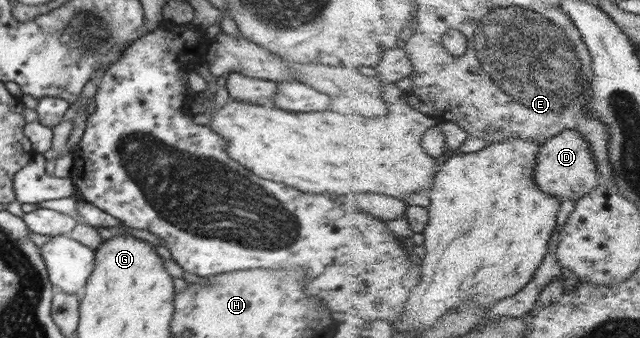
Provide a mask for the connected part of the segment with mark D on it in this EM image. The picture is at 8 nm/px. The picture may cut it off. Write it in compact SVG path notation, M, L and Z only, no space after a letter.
M568 130L543 144L536 169L542 191L556 195L562 202L578 202L602 183L602 174L591 142L582 131Z

